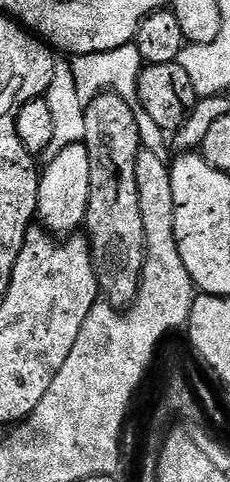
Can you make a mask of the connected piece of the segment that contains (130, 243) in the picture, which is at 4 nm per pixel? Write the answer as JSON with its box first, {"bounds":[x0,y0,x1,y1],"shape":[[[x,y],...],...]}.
{"bounds":[83,93,147,311],"shape":[[[111,93],[98,96],[85,106],[84,112],[86,137],[83,144],[86,153],[90,153],[90,192],[84,229],[91,245],[91,259],[101,296],[106,297],[109,306],[122,311],[133,305],[139,295],[147,250],[134,174],[142,150],[141,120],[133,104]]]}

